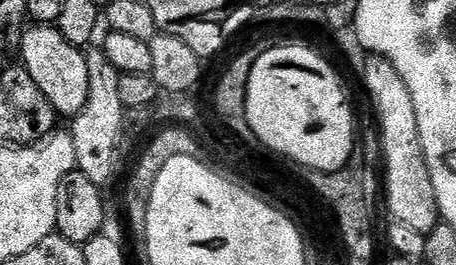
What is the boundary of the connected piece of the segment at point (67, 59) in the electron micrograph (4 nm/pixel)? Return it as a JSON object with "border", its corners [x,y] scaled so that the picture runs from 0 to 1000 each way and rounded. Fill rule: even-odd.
{"border":[[[68,98],[68,109],[64,106],[48,125],[50,155],[42,166],[42,196],[50,208],[46,253],[64,264],[72,309],[81,309],[90,355],[99,355],[99,370],[116,396],[132,442],[162,445],[195,370],[195,249],[189,208],[151,158],[143,158],[143,143],[134,143],[127,102]]]}

